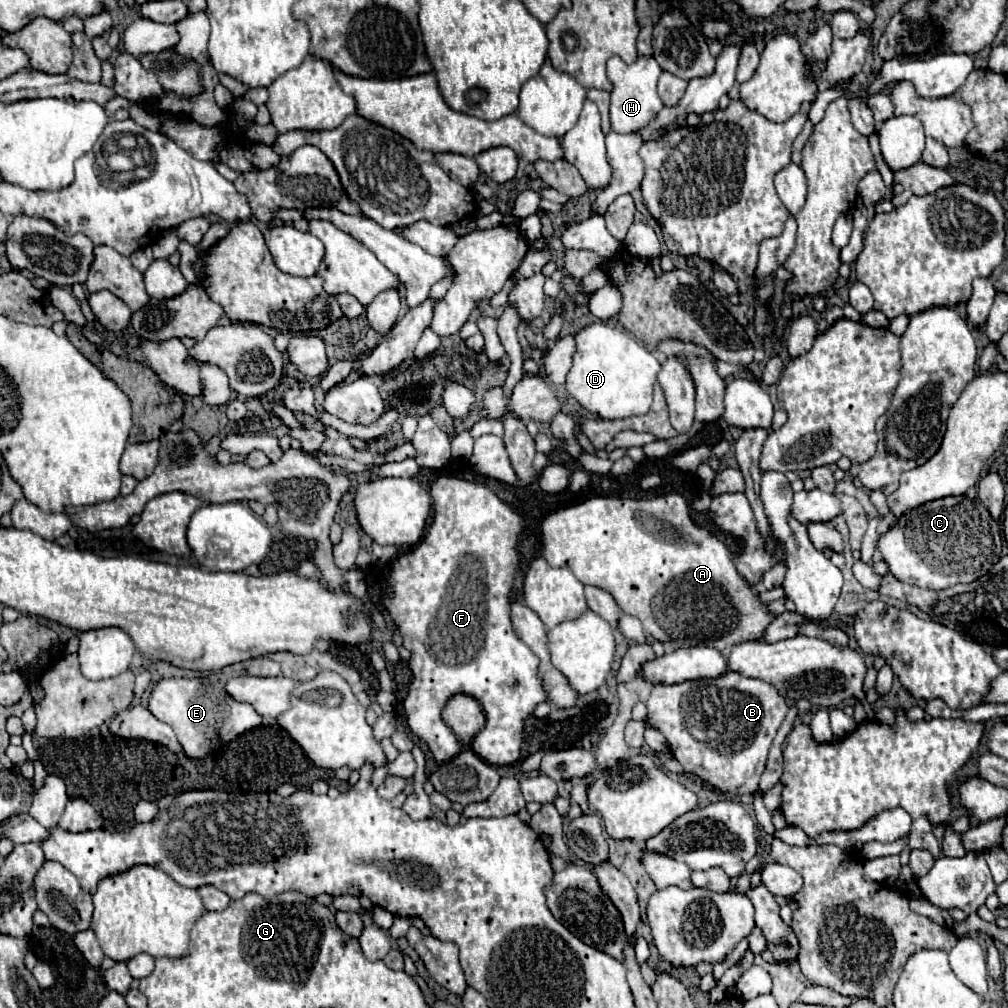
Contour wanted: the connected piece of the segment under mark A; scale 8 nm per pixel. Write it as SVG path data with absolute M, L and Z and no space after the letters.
M676 492L652 500L596 496L582 504L552 512L542 520L541 556L552 568L566 566L580 582L610 592L622 612L636 616L644 632L660 642L674 642L682 648L712 646L726 652L734 644L760 638L772 622L758 594L736 572L730 550L716 536L690 520L688 504Z

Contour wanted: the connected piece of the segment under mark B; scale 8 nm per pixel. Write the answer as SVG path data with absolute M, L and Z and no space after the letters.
M728 672L716 680L686 680L680 684L654 684L650 698L646 700L648 718L646 722L658 728L670 744L672 756L684 766L686 772L702 776L712 786L734 792L752 794L758 790L760 776L766 766L770 744L788 712L788 704L780 692L758 678L746 678L738 672Z

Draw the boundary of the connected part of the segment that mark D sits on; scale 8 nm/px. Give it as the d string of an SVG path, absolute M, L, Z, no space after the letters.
M590 324L582 328L576 336L576 352L572 360L572 368L566 378L566 392L580 402L582 408L588 412L600 416L600 418L628 418L628 416L638 416L646 414L652 404L652 386L656 382L656 376L660 372L660 362L634 338L624 334L620 328L612 324Z

